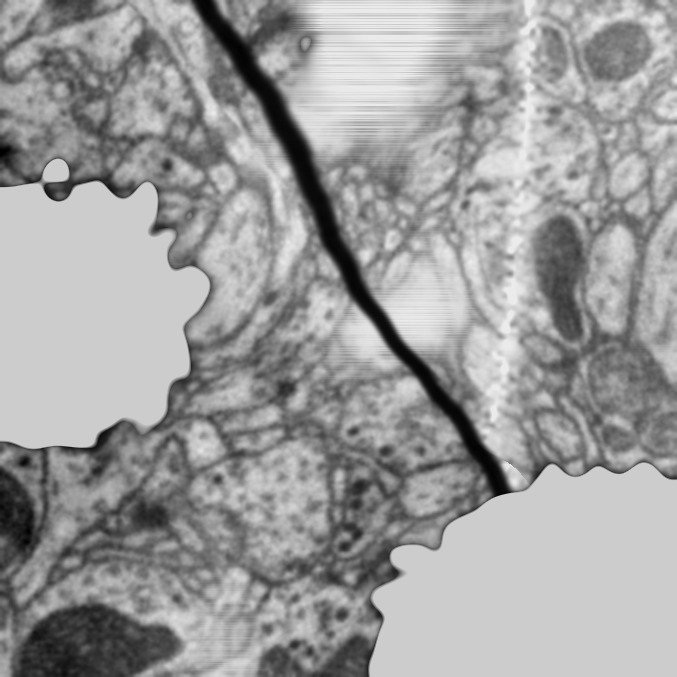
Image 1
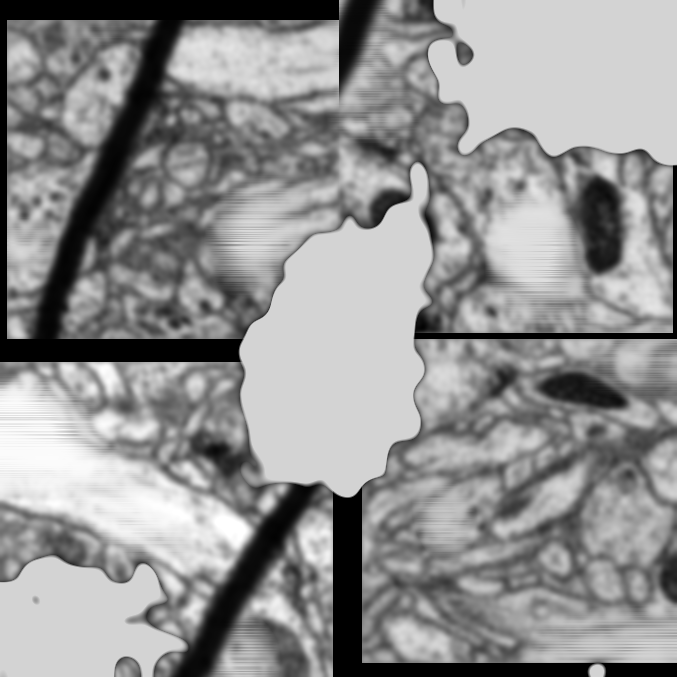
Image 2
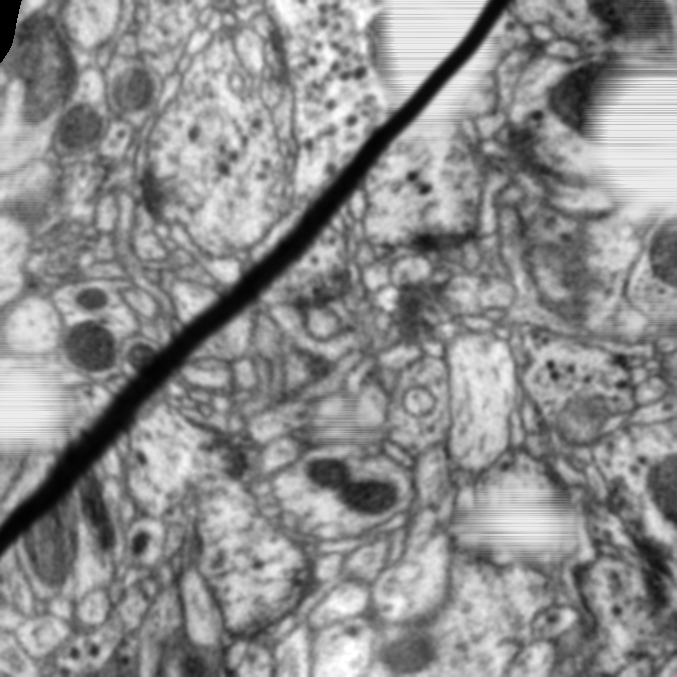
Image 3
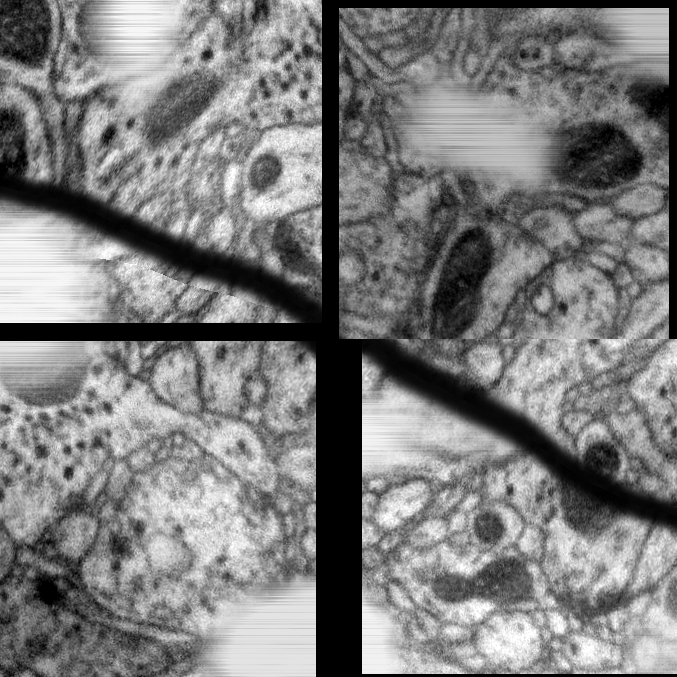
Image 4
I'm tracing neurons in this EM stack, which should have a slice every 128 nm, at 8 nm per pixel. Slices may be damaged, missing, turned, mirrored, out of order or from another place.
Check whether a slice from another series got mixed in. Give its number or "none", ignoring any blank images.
none

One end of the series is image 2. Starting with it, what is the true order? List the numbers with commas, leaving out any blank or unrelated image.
2, 1, 3, 4

